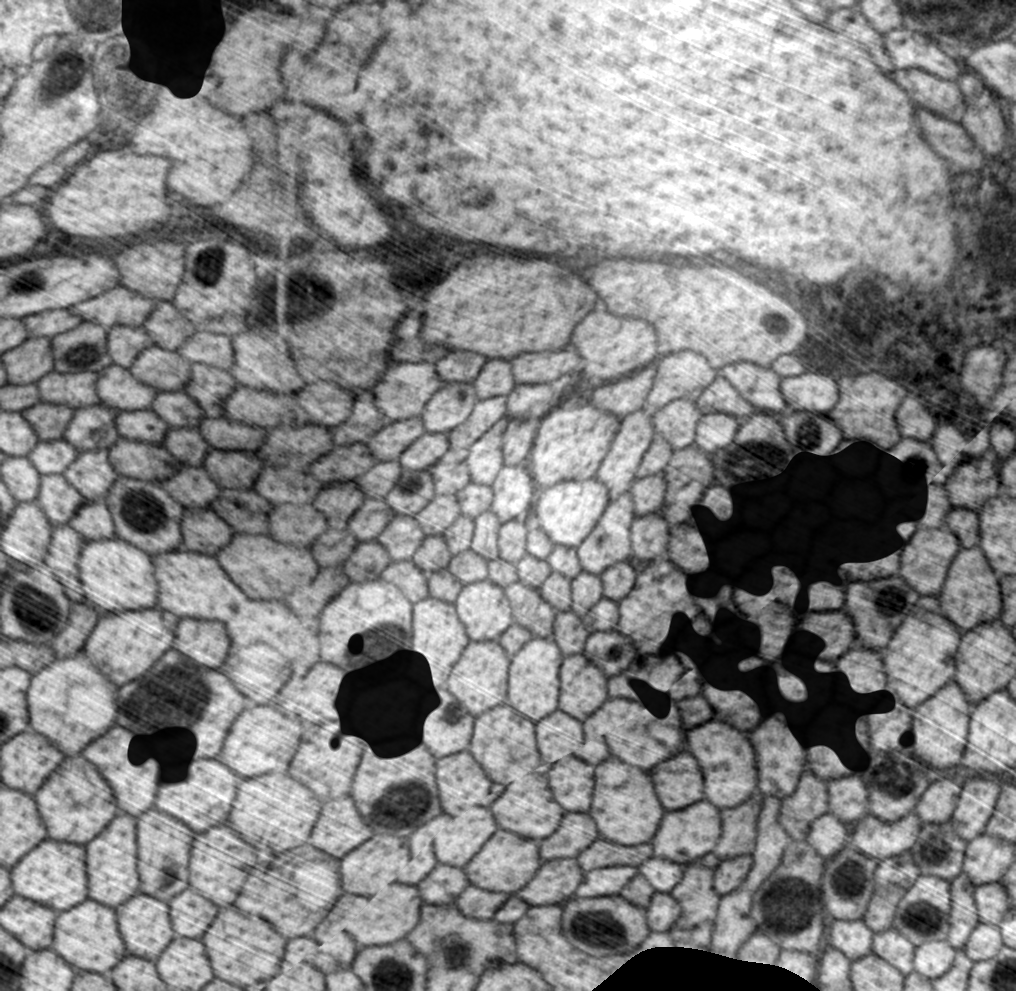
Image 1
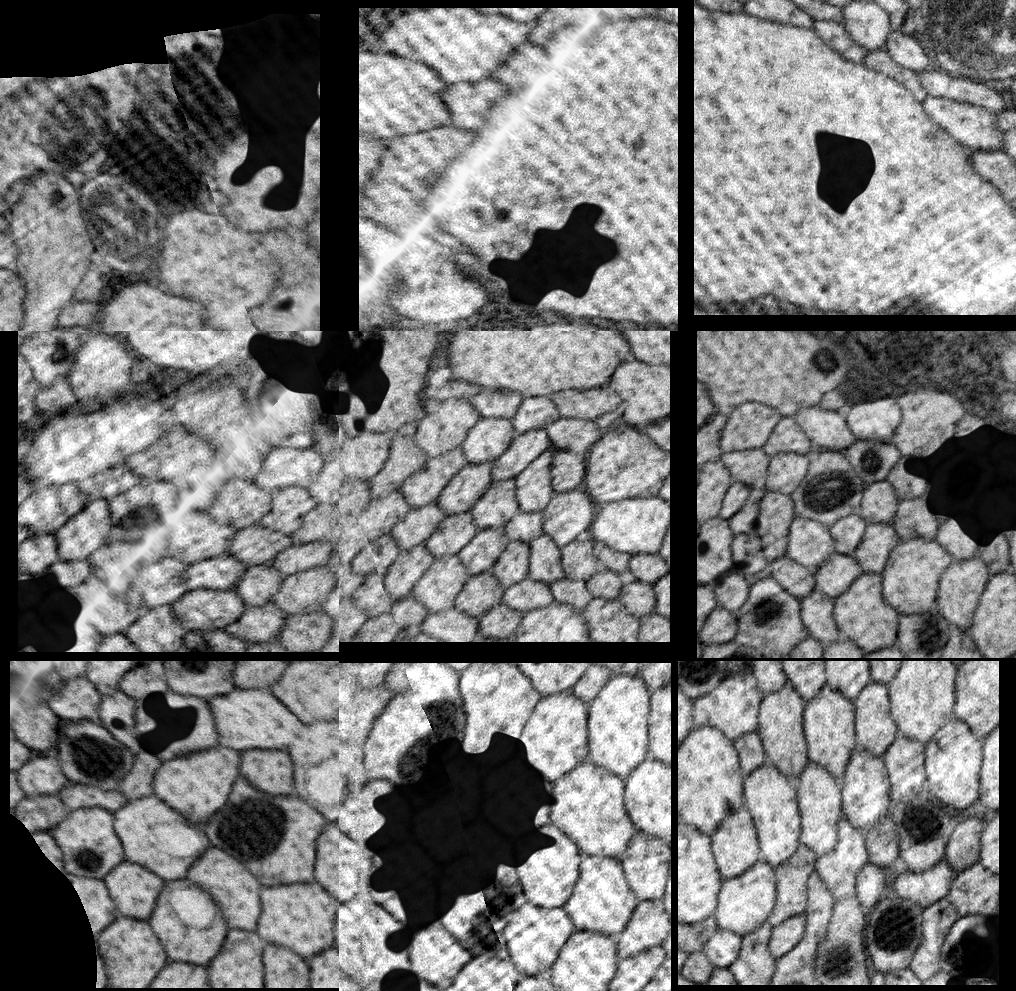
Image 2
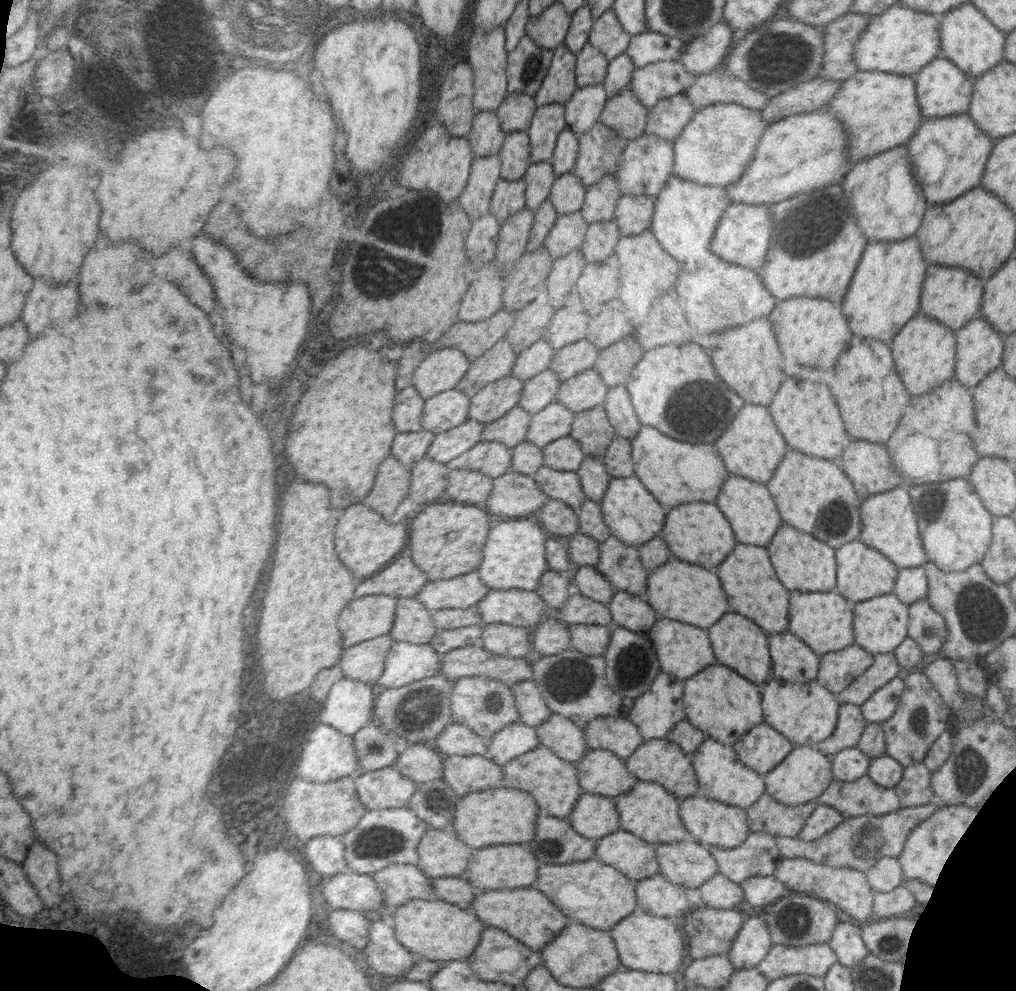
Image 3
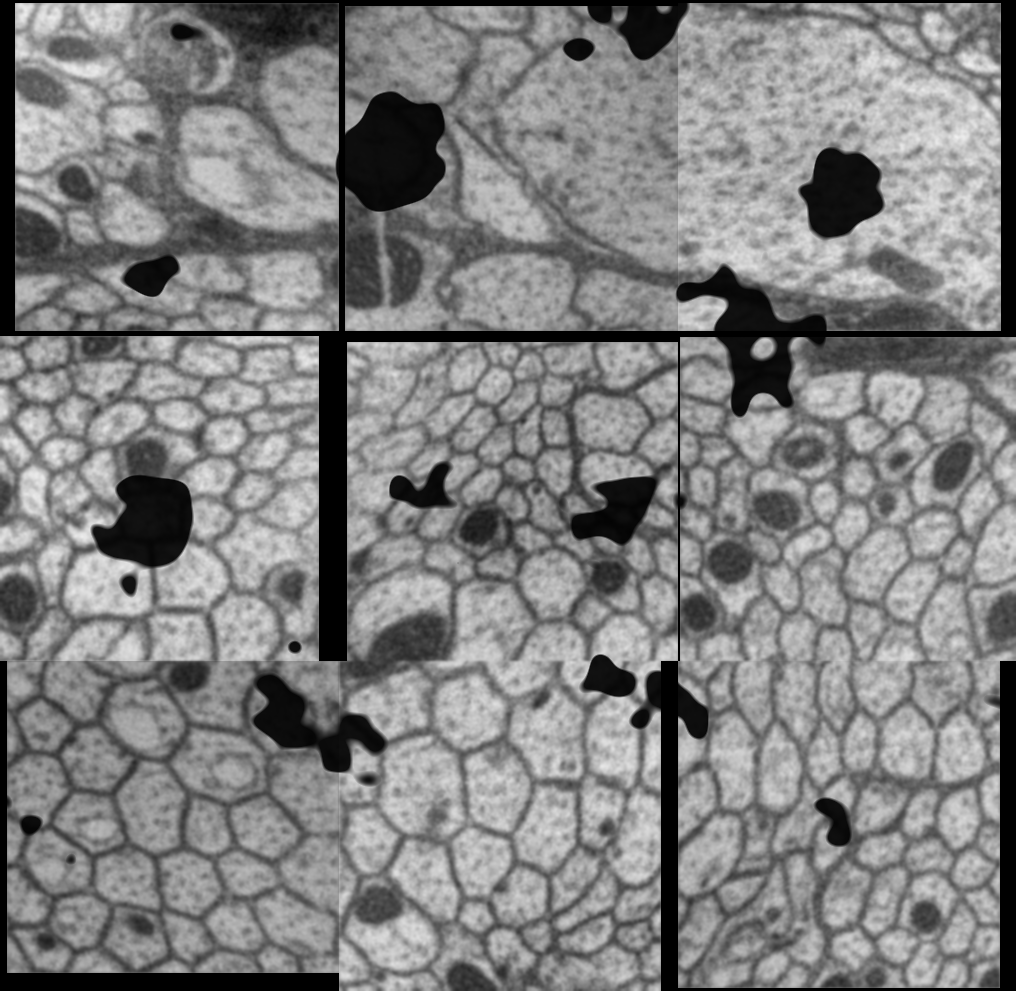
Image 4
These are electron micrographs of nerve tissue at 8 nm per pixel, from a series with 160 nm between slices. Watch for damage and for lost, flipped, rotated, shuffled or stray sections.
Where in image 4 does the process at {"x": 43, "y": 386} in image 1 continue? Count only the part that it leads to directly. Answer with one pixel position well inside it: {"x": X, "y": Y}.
{"x": 103, "y": 381}

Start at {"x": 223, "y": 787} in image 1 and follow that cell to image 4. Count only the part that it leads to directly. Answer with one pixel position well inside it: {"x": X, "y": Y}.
{"x": 203, "y": 747}

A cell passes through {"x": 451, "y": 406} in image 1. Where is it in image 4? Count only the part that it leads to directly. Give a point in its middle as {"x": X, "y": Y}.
{"x": 498, "y": 384}

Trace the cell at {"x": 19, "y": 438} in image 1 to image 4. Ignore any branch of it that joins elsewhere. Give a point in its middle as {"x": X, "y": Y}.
{"x": 34, "y": 423}

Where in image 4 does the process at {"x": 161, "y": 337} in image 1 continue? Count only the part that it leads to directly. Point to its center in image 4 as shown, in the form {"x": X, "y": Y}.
{"x": 230, "y": 318}

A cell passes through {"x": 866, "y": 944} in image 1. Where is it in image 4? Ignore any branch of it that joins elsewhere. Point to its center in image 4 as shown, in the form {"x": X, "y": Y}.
{"x": 851, "y": 945}

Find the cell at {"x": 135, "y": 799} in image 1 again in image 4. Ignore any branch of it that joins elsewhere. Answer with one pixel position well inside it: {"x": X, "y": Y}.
{"x": 144, "y": 721}

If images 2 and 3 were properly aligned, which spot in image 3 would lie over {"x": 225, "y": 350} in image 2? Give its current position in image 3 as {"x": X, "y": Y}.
{"x": 393, "y": 103}

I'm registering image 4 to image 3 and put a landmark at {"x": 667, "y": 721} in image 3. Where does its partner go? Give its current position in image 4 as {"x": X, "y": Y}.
{"x": 721, "y": 663}

